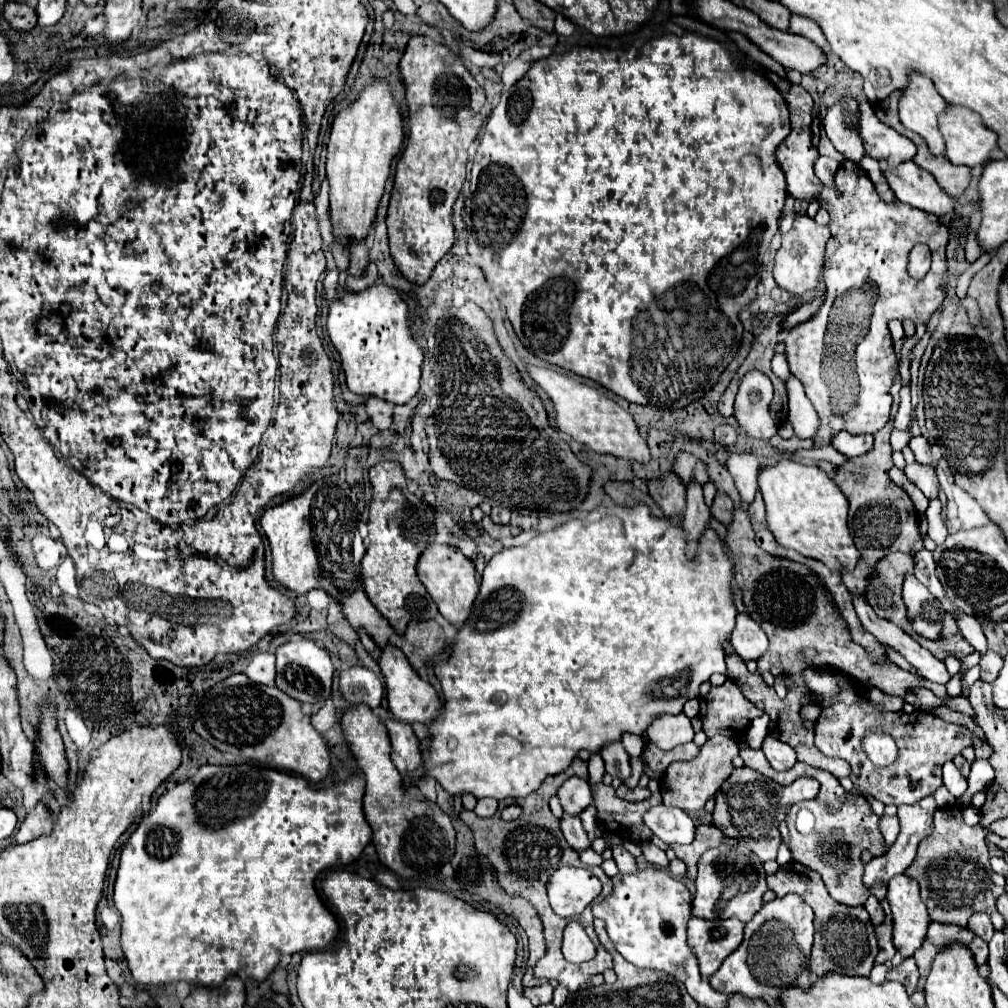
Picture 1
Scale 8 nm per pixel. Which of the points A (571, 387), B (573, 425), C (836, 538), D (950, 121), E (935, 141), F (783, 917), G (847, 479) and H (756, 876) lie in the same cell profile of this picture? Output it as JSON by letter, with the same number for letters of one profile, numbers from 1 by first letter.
{"A":1,"B":1,"C":2,"D":3,"E":4,"F":5,"G":6,"H":7}

